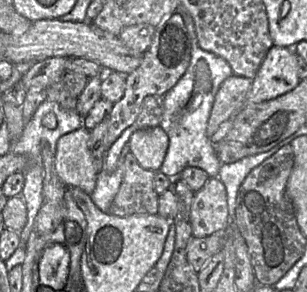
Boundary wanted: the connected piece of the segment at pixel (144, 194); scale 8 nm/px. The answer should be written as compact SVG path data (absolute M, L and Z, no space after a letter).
M132 152L123 157L123 179L108 213L125 217L158 214L159 195L154 190L155 172L142 168Z

